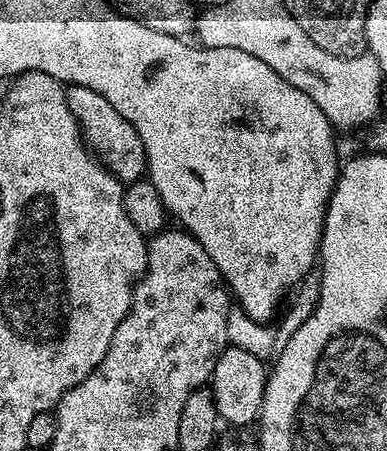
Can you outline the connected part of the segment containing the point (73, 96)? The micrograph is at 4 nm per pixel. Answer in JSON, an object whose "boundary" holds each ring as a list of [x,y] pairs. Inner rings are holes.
{"boundary":[[[73,84],[67,88],[67,108],[73,118],[77,118],[83,139],[104,168],[109,169],[124,185],[144,179],[147,159],[145,146],[141,146],[141,134],[137,134],[137,130],[133,130],[133,126],[125,122],[125,118],[121,118],[117,110],[113,110],[113,105],[107,99],[101,98],[101,94],[96,94],[85,86]]]}

